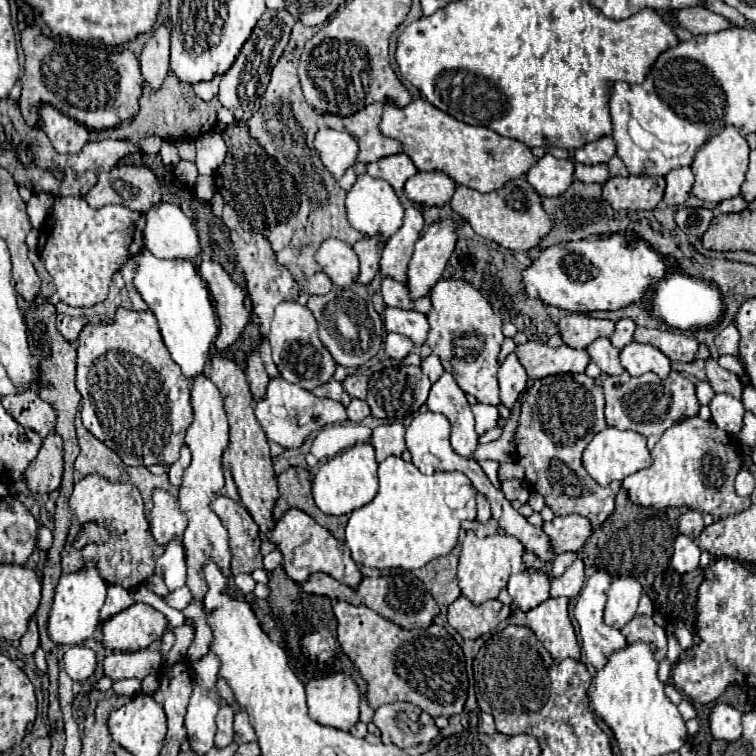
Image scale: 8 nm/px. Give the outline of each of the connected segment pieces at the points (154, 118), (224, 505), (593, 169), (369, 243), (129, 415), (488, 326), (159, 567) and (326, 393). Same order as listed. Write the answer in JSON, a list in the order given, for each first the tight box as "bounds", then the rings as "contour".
[{"bounds":[90,73,222,141],"contour":[[[174,73],[166,75],[166,81],[162,83],[162,89],[154,91],[150,85],[144,83],[142,97],[140,97],[140,113],[136,115],[134,123],[124,129],[106,129],[106,131],[92,131],[90,141],[102,141],[102,139],[130,139],[138,141],[142,137],[158,135],[162,139],[174,141],[178,137],[182,139],[196,139],[216,127],[216,113],[222,107],[222,103],[214,97],[208,103],[198,99],[192,85],[186,85],[184,81],[178,81]]]},{"bounds":[210,495,262,575],"contour":[[[218,495],[210,509],[220,517],[222,525],[230,533],[230,551],[232,551],[232,575],[250,573],[256,567],[262,567],[260,553],[260,535],[258,525],[252,521],[250,513],[230,497]]]},{"bounds":[574,163,610,183],"contour":[[[576,163],[574,177],[580,179],[582,183],[606,183],[608,177],[610,177],[610,171],[608,171],[606,163],[602,163],[602,165],[582,165],[582,163]]]},{"bounds":[354,237,380,285],"contour":[[[366,237],[354,245],[354,251],[360,259],[360,273],[358,273],[358,283],[360,285],[370,285],[374,275],[378,273],[378,261],[380,261],[380,241],[376,237]]]},{"bounds":[76,309,192,467],"contour":[[[118,309],[110,323],[86,325],[78,337],[76,389],[82,395],[82,423],[112,447],[124,465],[170,467],[192,423],[190,381],[170,359],[150,311]]]},{"bounds":[426,279,504,405],"contour":[[[440,279],[434,289],[430,289],[432,309],[426,319],[430,323],[426,343],[432,347],[434,355],[442,359],[442,365],[456,379],[458,387],[476,397],[478,403],[500,405],[498,395],[498,351],[504,341],[502,319],[492,311],[490,303],[474,289],[468,281],[462,279]]]},{"bounds":[156,537,186,591],"contour":[[[174,537],[166,545],[164,555],[156,563],[156,575],[158,573],[162,575],[170,591],[186,585],[186,557],[184,557],[184,547],[182,547],[180,537]]]},{"bounds":[312,379,350,407],"contour":[[[330,379],[326,385],[320,385],[320,387],[314,389],[312,393],[318,395],[318,397],[328,397],[328,399],[340,401],[344,407],[350,405],[350,395],[342,389],[342,383],[338,383],[338,381],[334,381],[334,379]]]}]

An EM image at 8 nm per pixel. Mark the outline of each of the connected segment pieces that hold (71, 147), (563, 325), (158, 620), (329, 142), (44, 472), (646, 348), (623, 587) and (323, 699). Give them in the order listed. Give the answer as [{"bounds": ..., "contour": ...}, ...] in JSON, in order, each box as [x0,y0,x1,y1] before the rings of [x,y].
[{"bounds":[40,105,88,153],"contour":[[[42,105],[40,119],[44,123],[42,129],[58,153],[78,153],[88,143],[88,129],[82,123],[60,113],[56,107]]]},{"bounds":[558,313,614,349],"contour":[[[570,313],[558,321],[558,329],[566,345],[574,349],[586,349],[598,337],[612,337],[614,321],[594,319],[584,313]]]},{"bounds":[102,603,168,653],"contour":[[[134,603],[102,623],[102,645],[110,651],[134,653],[160,639],[166,627],[168,623],[162,613],[150,605]]]},{"bounds":[314,127,358,181],"contour":[[[322,127],[316,133],[314,147],[320,155],[320,161],[336,181],[342,179],[346,169],[352,167],[358,157],[358,143],[354,141],[354,137],[330,127]]]},{"bounds":[24,433,64,493],"contour":[[[50,433],[44,439],[36,459],[24,471],[28,489],[32,493],[50,493],[60,487],[62,481],[62,465],[64,465],[64,447],[62,437],[58,433]]]},{"bounds":[620,341,670,379],"contour":[[[632,341],[630,345],[626,345],[622,349],[620,361],[622,361],[622,367],[632,377],[638,377],[638,375],[652,371],[664,379],[670,373],[670,359],[660,349],[656,349],[654,345],[648,345],[648,343]]]},{"bounds":[604,577,642,629],"contour":[[[618,577],[612,581],[604,621],[616,629],[624,627],[634,615],[642,595],[642,585],[636,577]]]},{"bounds":[306,673,360,731],"contour":[[[330,673],[306,683],[310,717],[328,727],[348,731],[358,723],[360,691],[346,673]]]}]

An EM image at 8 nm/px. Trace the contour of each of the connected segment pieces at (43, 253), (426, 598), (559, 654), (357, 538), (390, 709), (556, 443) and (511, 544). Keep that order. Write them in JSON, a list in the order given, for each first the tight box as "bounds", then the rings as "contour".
[{"bounds":[38,197,146,307],"contour":[[[58,197],[42,227],[44,235],[40,235],[38,241],[38,253],[56,285],[56,293],[50,301],[54,305],[62,301],[70,307],[92,307],[102,303],[108,297],[112,275],[144,249],[144,227],[146,215],[126,209],[124,205],[94,209],[84,197]]]},{"bounds":[302,571,438,629],"contour":[[[402,571],[402,573],[390,573],[390,575],[380,575],[380,577],[364,577],[360,581],[358,587],[348,587],[338,583],[334,577],[326,575],[326,573],[312,573],[308,577],[306,583],[302,583],[302,589],[314,595],[326,595],[330,599],[338,599],[338,601],[348,601],[352,605],[366,605],[368,609],[376,611],[378,615],[390,619],[392,623],[406,627],[406,629],[414,629],[414,627],[428,627],[432,623],[432,619],[438,615],[438,605],[432,599],[432,595],[428,593],[426,585],[416,579],[412,573]]]},{"bounds":[526,599,580,659],"contour":[[[548,599],[542,605],[530,609],[526,613],[528,627],[536,633],[536,637],[544,643],[546,651],[552,659],[580,659],[580,645],[574,635],[574,627],[568,619],[568,599]]]},{"bounds":[346,457,476,569],"contour":[[[388,457],[378,467],[378,479],[380,479],[378,495],[368,505],[354,509],[346,525],[346,545],[350,547],[352,559],[358,565],[376,569],[390,567],[420,569],[432,559],[450,553],[458,541],[460,523],[464,519],[468,521],[476,519],[476,489],[472,487],[470,479],[464,473],[438,471],[432,475],[424,475],[412,463],[406,463],[400,457]]]},{"bounds":[372,703,440,749],"contour":[[[386,703],[376,709],[372,721],[380,729],[382,743],[392,743],[400,749],[432,741],[440,733],[434,719],[412,703]]]},{"bounds":[516,373,620,529],"contour":[[[564,373],[534,381],[522,401],[516,429],[518,463],[526,469],[528,487],[544,495],[546,505],[554,515],[582,515],[594,529],[600,527],[614,511],[614,497],[620,489],[618,481],[612,481],[608,487],[600,487],[580,463],[584,447],[602,429],[606,429],[602,387],[584,373]]]},{"bounds":[458,531,524,605],"contour":[[[468,531],[466,539],[462,543],[460,563],[458,563],[458,587],[460,587],[460,593],[466,599],[470,599],[474,605],[496,599],[500,589],[506,587],[510,575],[524,571],[522,551],[524,551],[524,545],[512,535],[494,535],[494,537],[480,539],[480,537],[474,535],[474,531]]]}]

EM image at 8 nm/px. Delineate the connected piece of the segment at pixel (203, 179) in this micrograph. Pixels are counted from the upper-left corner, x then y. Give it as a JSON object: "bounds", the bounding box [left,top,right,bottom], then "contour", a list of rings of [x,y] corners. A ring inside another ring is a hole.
{"bounds":[194,175,214,201],"contour":[[[198,175],[198,181],[194,185],[194,194],[198,199],[210,201],[214,195],[214,179],[208,175]]]}

